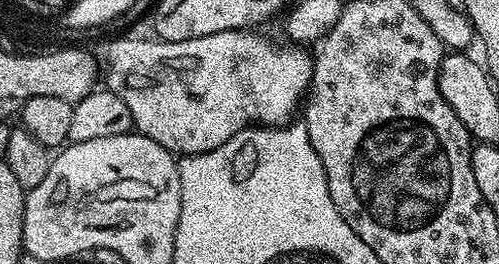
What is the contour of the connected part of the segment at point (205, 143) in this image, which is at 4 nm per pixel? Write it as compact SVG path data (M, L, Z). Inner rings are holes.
M248 28L176 42L115 38L104 48L103 58L101 54L101 82L125 100L138 133L151 137L175 156L204 154L248 126L281 126L292 121L295 105L304 101L311 84L312 55L306 54L302 45L282 46L259 33L263 32Z

